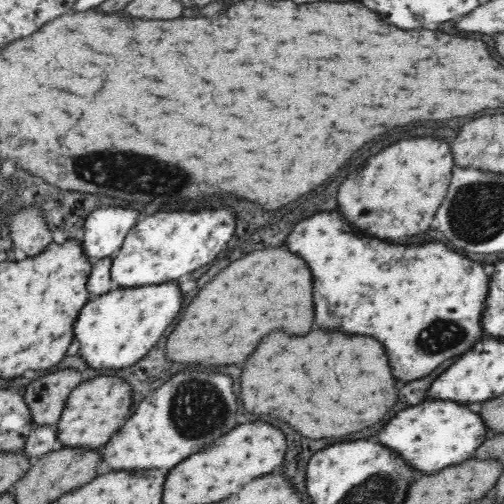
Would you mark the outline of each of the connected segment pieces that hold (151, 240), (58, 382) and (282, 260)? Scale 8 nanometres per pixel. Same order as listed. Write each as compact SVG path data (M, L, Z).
M204 208L182 212L156 212L138 222L124 238L120 250L112 257L111 277L114 287L134 288L178 280L178 274L194 272L214 260L232 240L236 230L234 212L230 208Z
M62 370L24 383L22 393L34 424L56 425L69 394L83 381L76 370Z
M266 248L246 254L244 258L232 262L224 268L212 282L208 282L198 296L182 312L180 322L168 336L166 352L174 362L184 364L204 364L204 366L224 366L244 362L260 344L260 340L272 330L286 330L290 334L302 336L310 332L314 324L314 302L312 302L312 274L308 264L292 254L288 248Z

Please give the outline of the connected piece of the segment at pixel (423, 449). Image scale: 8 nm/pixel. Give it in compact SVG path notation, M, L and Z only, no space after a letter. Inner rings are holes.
M432 400L398 412L398 416L392 418L382 432L378 432L378 440L398 452L414 470L434 474L446 466L475 458L474 452L486 435L487 426L484 426L480 414L472 412L468 406L452 400Z

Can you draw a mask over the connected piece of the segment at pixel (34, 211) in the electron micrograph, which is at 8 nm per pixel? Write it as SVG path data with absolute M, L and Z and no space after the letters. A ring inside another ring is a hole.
M28 206L22 210L8 212L4 224L10 230L10 238L16 248L24 250L28 256L36 256L46 250L52 242L50 228L44 222L42 210L38 206Z

